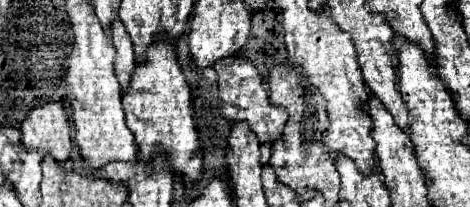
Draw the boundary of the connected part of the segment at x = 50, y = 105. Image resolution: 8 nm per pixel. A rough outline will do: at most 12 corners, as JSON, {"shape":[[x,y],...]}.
{"shape":[[63,102],[31,108],[21,124],[25,148],[71,156]]}

